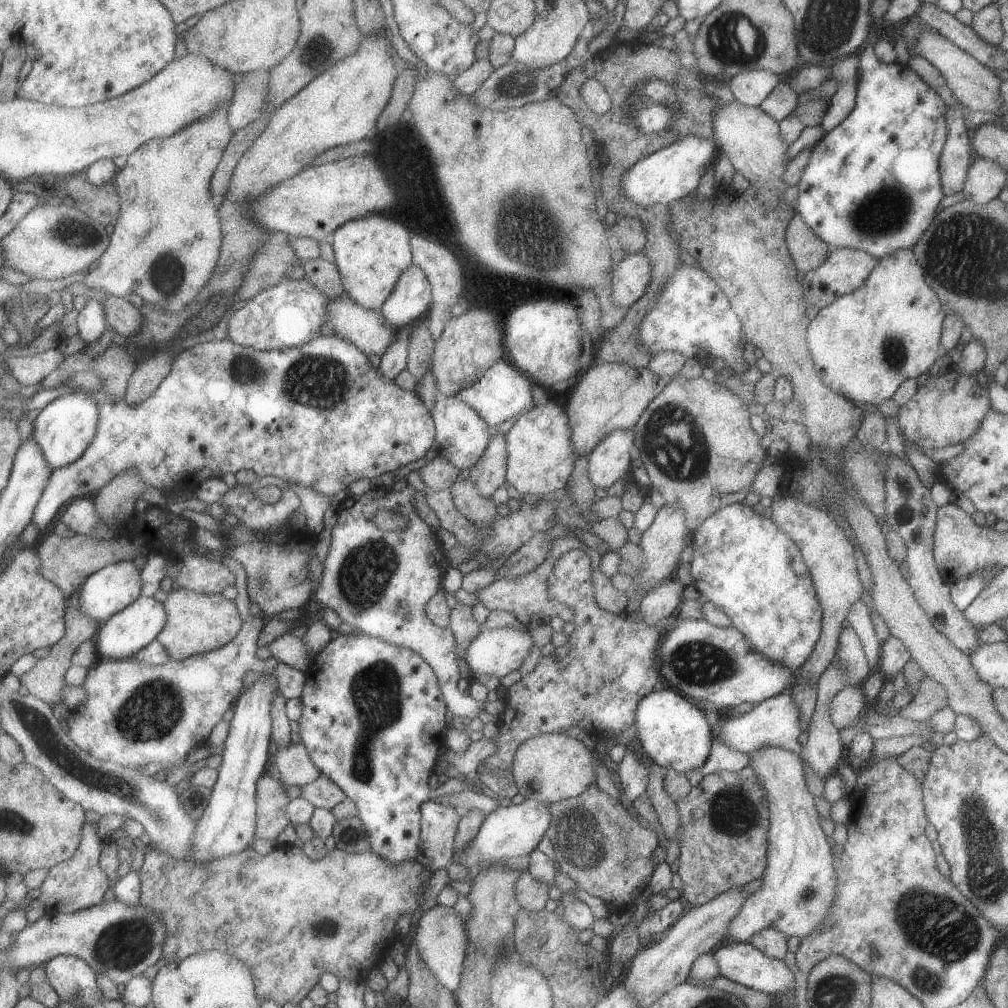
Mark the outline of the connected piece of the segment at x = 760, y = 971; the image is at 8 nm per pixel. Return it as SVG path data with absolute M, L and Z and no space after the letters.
M725 941L713 952L715 963L718 965L720 975L742 986L773 995L795 991L794 974L784 961L766 956L752 943Z

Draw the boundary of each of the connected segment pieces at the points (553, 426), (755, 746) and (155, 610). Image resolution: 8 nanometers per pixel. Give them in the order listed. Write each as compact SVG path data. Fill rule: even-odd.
M550 399L548 404L538 405L532 412L527 410L508 432L508 478L520 493L554 496L571 483L579 454L575 447L573 422L566 412L562 404Z
M791 689L779 695L763 700L751 712L734 720L724 720L715 728L715 737L720 737L727 745L736 750L752 754L763 747L780 747L781 749L801 755L804 747L798 741L803 732L800 709L792 696Z
M143 594L126 610L113 616L107 623L101 625L97 636L100 652L105 658L110 659L132 659L141 650L152 644L169 623L169 612L165 602L155 597Z

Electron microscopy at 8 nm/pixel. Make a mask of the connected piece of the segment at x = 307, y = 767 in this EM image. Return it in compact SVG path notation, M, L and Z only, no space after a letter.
M303 742L278 748L274 766L285 784L300 787L316 782L323 775Z

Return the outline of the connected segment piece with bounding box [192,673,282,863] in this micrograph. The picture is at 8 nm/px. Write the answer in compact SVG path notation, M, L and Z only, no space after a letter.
M264 673L259 674L258 677L253 687L244 691L236 706L235 717L232 720L232 730L224 746L225 761L220 770L218 784L214 789L215 795L206 814L200 819L200 826L195 834L195 858L192 861L207 863L228 855L237 855L248 850L258 839L259 783L261 778L268 774L270 770L274 732L273 704L282 685L278 673Z

